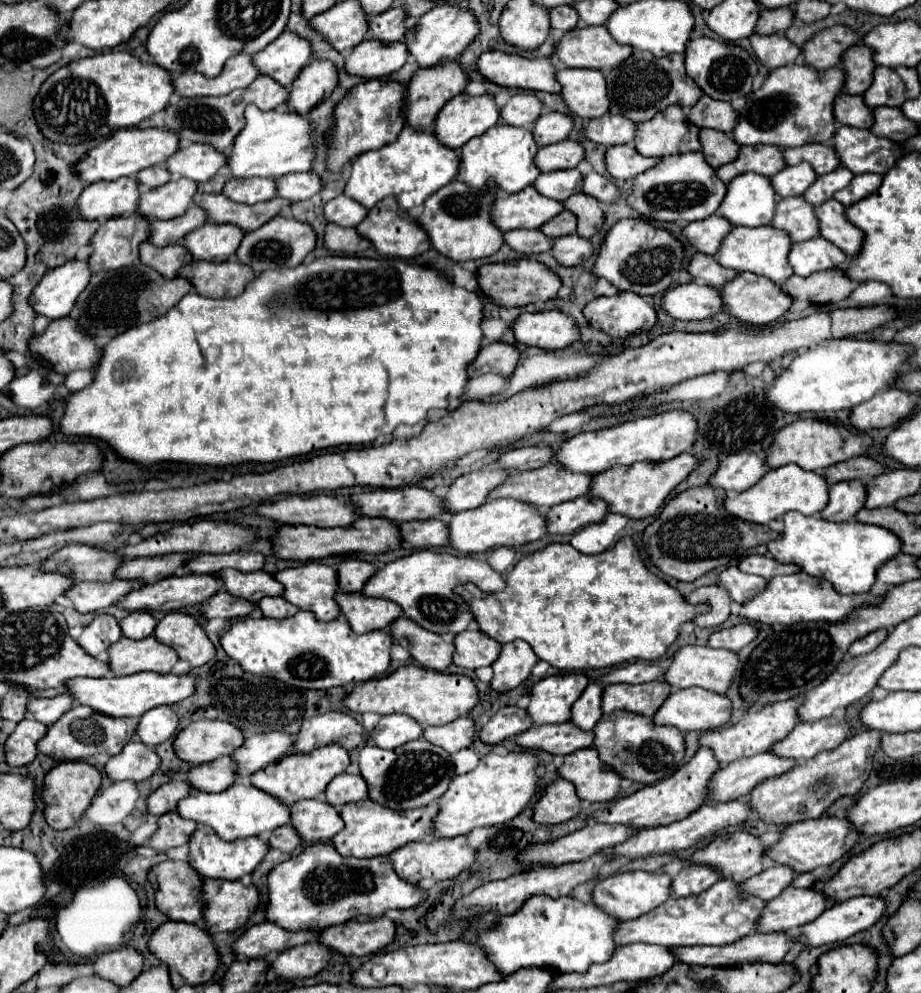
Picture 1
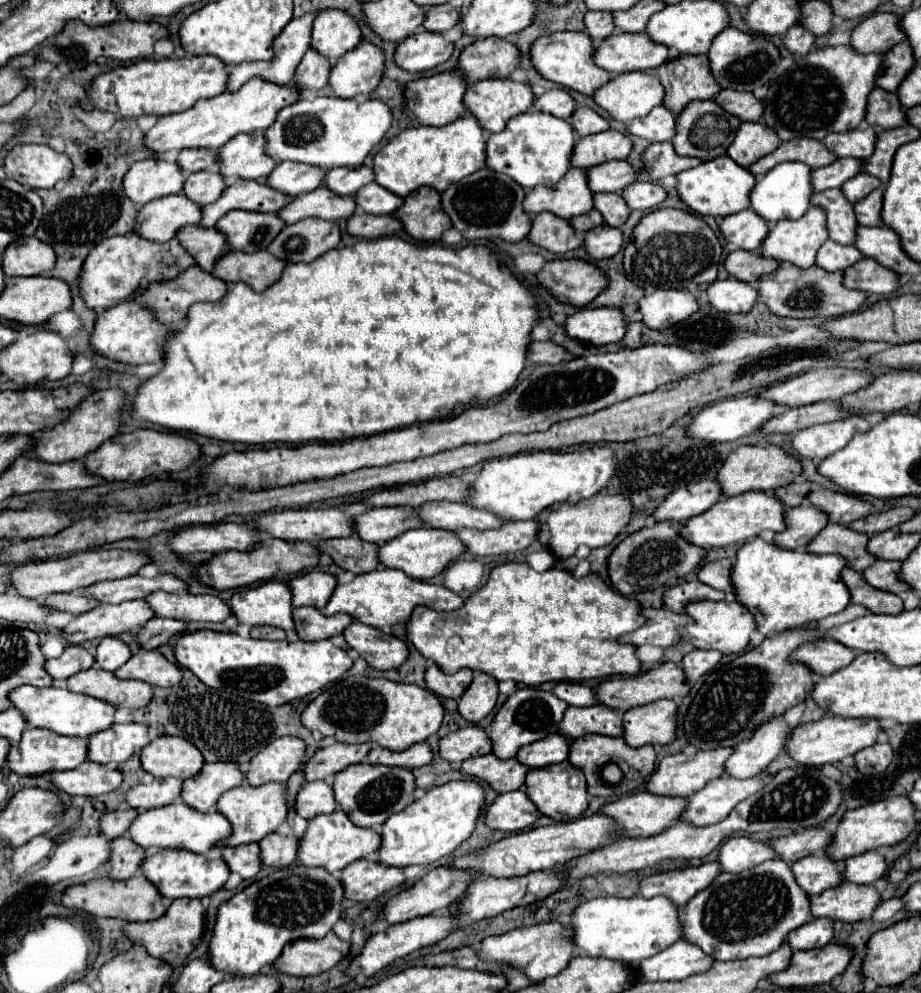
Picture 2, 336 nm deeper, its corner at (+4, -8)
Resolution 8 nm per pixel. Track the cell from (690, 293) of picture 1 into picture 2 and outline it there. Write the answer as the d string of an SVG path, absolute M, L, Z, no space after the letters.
M734 277L724 281L714 281L708 287L708 301L726 313L746 313L754 307L758 299L758 287L754 283L744 283Z

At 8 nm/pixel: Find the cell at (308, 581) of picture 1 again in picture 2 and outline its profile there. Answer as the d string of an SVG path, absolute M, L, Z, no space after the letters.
M264 581L258 587L248 587L232 595L228 601L238 625L248 627L280 627L286 633L294 631L292 593L286 583Z

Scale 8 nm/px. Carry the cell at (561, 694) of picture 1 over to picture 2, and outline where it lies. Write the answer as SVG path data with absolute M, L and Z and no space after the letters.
M532 687L518 689L508 701L502 705L502 709L496 713L492 725L490 725L490 741L492 741L492 753L502 759L510 759L516 755L516 751L528 743L540 741L552 733L558 731L558 723L564 717L564 701L554 697L550 691L538 691Z

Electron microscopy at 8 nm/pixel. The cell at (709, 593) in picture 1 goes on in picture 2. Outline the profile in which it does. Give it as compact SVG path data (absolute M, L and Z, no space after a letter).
M642 609L642 615L646 617L646 623L622 637L618 637L624 645L658 645L658 647L670 647L680 641L678 627L684 627L692 623L690 617L684 613L672 613L668 609Z

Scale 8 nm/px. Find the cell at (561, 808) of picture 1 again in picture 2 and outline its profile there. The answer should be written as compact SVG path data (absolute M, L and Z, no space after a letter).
M510 791L504 795L498 795L492 805L486 807L484 823L490 829L506 831L506 833L518 833L530 827L538 819L538 809L524 791Z

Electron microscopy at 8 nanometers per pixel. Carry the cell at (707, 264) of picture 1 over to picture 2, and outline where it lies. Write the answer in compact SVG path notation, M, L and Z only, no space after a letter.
M744 249L732 251L724 263L724 267L728 269L728 273L732 277L746 281L746 283L752 283L752 281L760 279L762 275L776 271L778 265L780 265L780 261L760 257L758 253L744 253Z

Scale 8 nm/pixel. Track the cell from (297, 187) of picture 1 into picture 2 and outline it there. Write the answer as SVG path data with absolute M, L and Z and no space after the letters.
M338 167L338 169L330 169L326 173L326 187L332 189L338 195L354 195L356 191L360 191L364 185L374 181L374 173L372 167Z

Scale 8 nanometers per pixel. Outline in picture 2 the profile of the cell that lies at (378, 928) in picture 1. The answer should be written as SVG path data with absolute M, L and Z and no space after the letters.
M330 931L324 939L300 939L288 943L282 955L274 961L274 969L292 977L310 977L332 969L348 953L350 943L340 941Z

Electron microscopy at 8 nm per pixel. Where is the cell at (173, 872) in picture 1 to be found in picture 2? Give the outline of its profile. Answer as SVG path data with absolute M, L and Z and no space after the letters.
M134 875L128 881L112 881L106 877L98 881L88 881L84 885L70 885L64 889L60 901L68 909L84 911L94 917L116 917L124 921L152 921L162 917L162 913L166 911L162 895L144 875Z

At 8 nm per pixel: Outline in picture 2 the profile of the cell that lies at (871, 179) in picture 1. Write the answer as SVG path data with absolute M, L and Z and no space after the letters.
M874 189L868 197L864 197L862 201L858 201L854 205L854 213L860 225L868 225L868 227L882 227L882 189Z

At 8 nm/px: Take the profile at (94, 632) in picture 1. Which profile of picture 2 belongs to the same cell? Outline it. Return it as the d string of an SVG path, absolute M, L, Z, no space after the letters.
M68 645L60 657L48 659L44 663L44 669L52 677L52 681L66 681L68 677L72 677L92 665L94 665L94 657L90 651L86 651L80 645Z

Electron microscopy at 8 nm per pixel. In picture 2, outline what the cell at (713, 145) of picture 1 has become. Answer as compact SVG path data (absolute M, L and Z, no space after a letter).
M748 121L748 123L740 125L736 139L728 147L728 157L732 157L738 165L750 167L760 157L772 153L780 143L782 143L780 137L776 137L776 133L772 133L772 129L768 129L768 125L764 125L760 121L756 121L756 123Z

